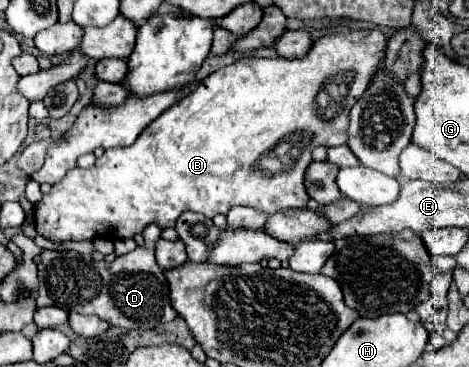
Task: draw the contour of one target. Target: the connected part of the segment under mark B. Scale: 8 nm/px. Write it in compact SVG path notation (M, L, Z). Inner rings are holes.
M373 29L373 31L349 31L349 33L337 33L337 35L325 35L319 41L313 43L311 51L303 57L303 59L259 59L259 57L243 57L239 61L235 61L233 65L221 67L215 73L211 73L209 77L205 77L195 91L191 91L189 95L183 97L183 101L171 105L167 111L163 111L163 115L159 115L159 119L151 121L139 135L139 139L123 149L107 149L97 163L93 165L93 169L71 169L57 185L53 185L49 195L43 195L43 199L35 205L35 227L37 233L51 239L51 241L91 241L95 237L101 239L133 239L137 233L143 233L143 229L151 223L155 223L161 229L167 227L175 227L177 217L183 211L195 211L195 213L203 213L205 217L215 217L219 213L227 213L231 207L235 205L245 205L245 207L253 207L257 211L263 213L275 213L281 209L303 209L309 203L309 195L305 191L305 171L311 163L311 151L319 145L323 147L335 147L335 145L343 145L347 141L347 125L349 125L349 111L351 107L357 103L357 99L363 95L363 91L369 85L371 75L375 73L379 61L385 57L385 45L387 39L381 31ZM279 145L287 145L291 151L283 153L279 151Z

